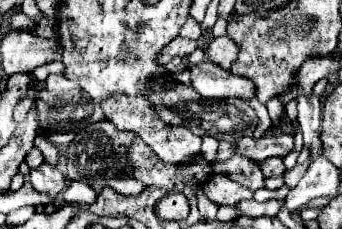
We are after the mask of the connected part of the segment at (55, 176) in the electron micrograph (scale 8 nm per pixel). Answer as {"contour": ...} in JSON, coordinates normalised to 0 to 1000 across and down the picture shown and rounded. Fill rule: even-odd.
{"contour":[[[135,712],[88,747],[88,799],[111,843],[170,860],[193,825],[193,773],[164,738]]]}

